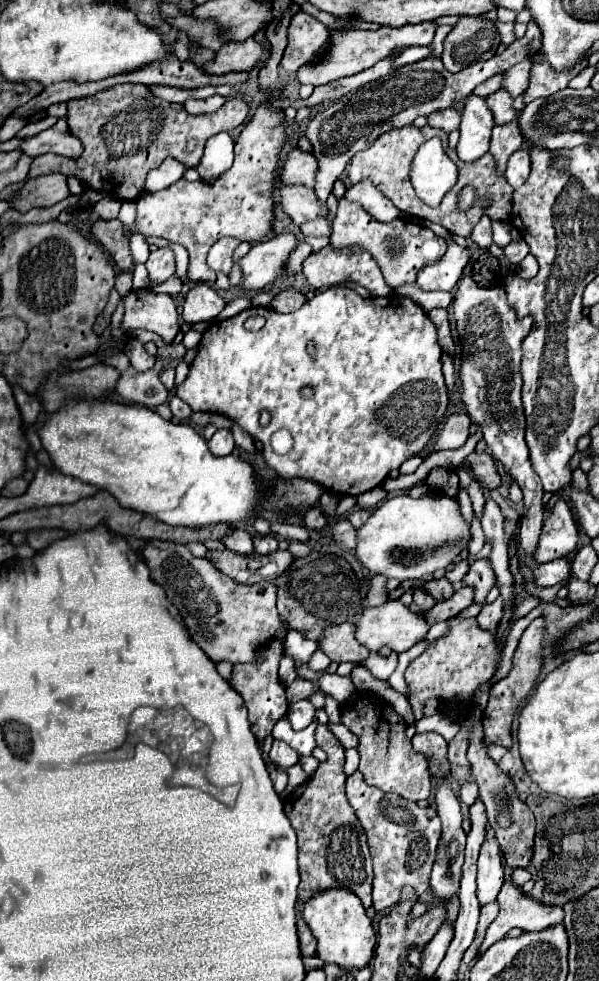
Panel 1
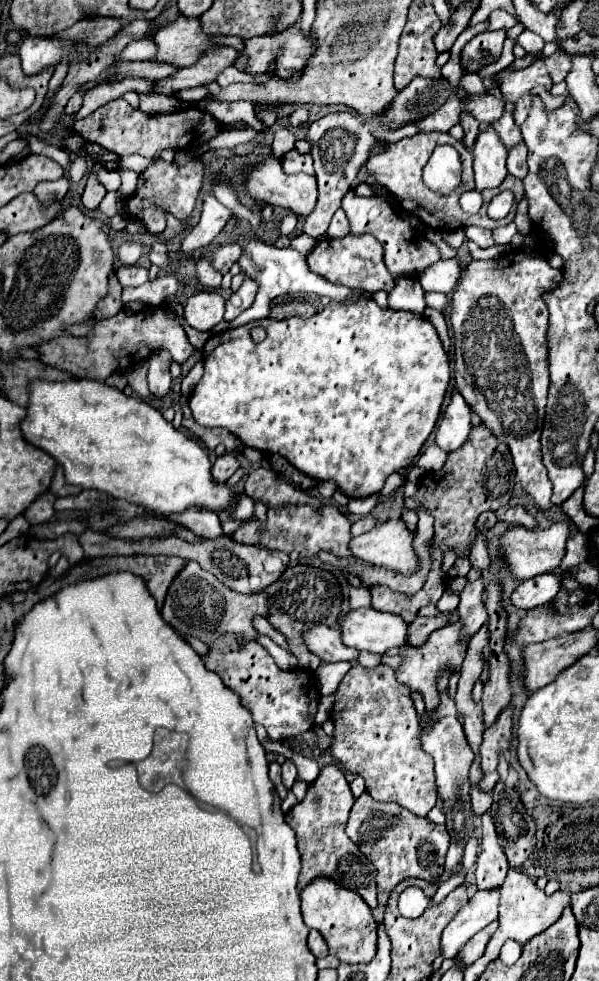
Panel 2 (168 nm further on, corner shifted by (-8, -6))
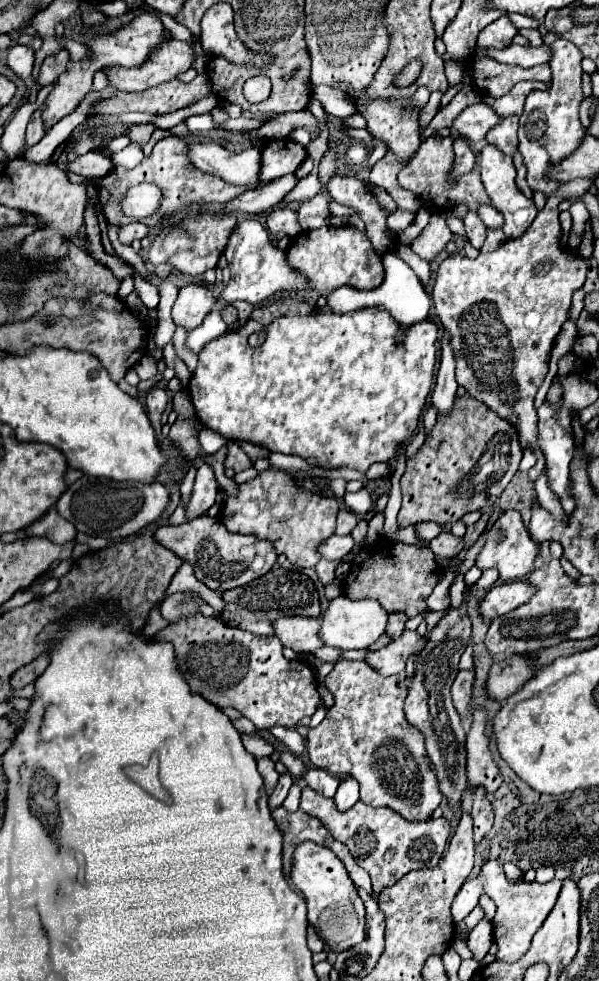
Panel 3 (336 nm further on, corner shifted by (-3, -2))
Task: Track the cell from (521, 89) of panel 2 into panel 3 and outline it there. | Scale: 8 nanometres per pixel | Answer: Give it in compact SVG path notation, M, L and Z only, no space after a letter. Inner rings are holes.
M478 48L468 58L468 68L474 78L474 86L486 92L492 98L500 98L512 90L512 86L520 80L538 80L538 82L552 82L552 72L548 64L538 64L532 68L500 64L486 54L484 48Z

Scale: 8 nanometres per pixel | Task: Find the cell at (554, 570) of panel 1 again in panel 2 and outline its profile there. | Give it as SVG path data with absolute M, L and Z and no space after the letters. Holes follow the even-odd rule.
M547 572L527 582L521 582L519 588L513 592L511 600L517 608L531 610L531 608L551 602L559 594L559 590L561 590L561 578L553 572Z

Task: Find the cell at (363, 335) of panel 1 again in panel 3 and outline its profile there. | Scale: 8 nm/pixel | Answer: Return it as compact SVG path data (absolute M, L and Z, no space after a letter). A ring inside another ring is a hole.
M366 308L366 310L358 310L358 312L348 312L348 314L326 312L326 314L308 314L308 316L294 316L294 318L292 316L280 316L266 328L264 344L252 348L248 344L248 336L252 332L258 332L258 330L260 330L260 324L254 322L254 320L248 320L240 330L226 332L218 340L212 340L200 352L198 368L192 374L188 390L190 390L190 400L194 404L196 416L202 422L202 426L220 432L228 440L236 440L236 442L248 440L248 442L254 442L254 444L260 444L260 446L268 448L270 452L292 454L292 456L300 456L300 458L314 456L314 458L320 460L320 464L324 468L348 466L348 468L354 468L358 472L366 472L370 468L370 464L374 464L374 462L388 462L390 458L394 458L400 444L414 434L414 430L418 426L418 416L424 408L426 396L430 394L430 386L432 386L432 378L434 378L436 340L438 340L438 326L434 322L424 320L424 322L418 322L418 324L410 326L408 334L406 334L406 340L402 344L394 342L394 336L398 332L398 326L396 326L394 318L386 310L376 310L376 308Z

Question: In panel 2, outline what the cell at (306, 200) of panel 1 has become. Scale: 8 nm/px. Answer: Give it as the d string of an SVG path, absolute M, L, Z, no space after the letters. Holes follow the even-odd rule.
M267 158L265 162L259 162L255 166L255 170L249 174L247 180L247 192L249 196L253 196L259 202L267 202L271 206L279 206L285 208L301 218L307 218L317 204L317 182L315 176L307 176L307 174L285 174L281 170L281 164L277 158Z

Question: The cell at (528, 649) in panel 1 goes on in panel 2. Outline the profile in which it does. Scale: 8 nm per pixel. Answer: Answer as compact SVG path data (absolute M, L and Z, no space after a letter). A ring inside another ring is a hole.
M507 706L499 718L495 720L495 724L491 724L485 730L483 736L483 744L481 744L481 768L483 768L483 780L481 780L481 788L485 792L491 792L491 788L495 786L495 782L499 780L497 776L497 764L499 764L499 754L509 752L511 748L511 740L513 740L513 706Z

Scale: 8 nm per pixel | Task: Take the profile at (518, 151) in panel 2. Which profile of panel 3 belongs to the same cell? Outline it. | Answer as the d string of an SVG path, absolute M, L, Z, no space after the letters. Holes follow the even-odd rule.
M508 116L508 118L502 118L488 134L486 134L486 144L492 144L496 146L498 150L502 150L504 154L512 156L516 152L516 146L518 146L518 136L516 136L516 130L518 130L518 116Z

